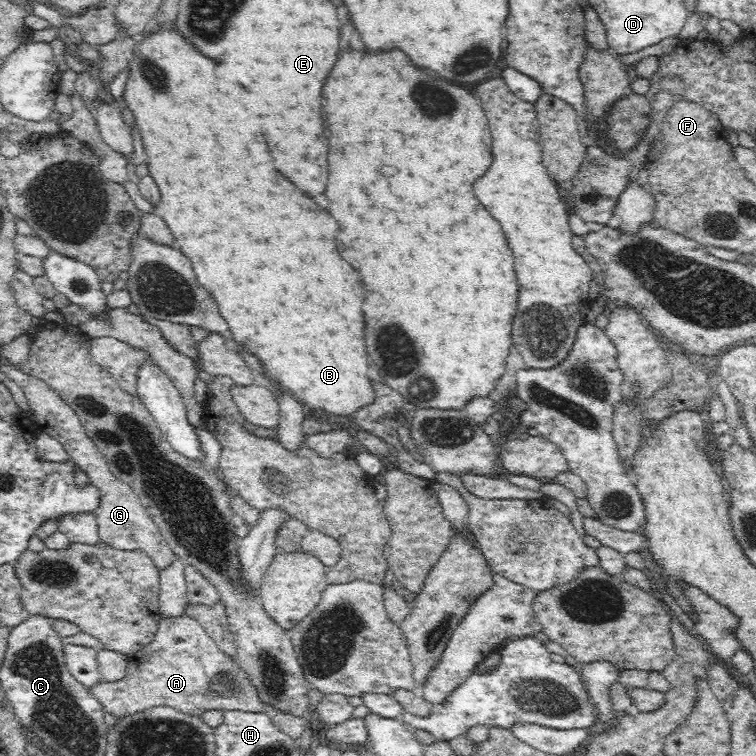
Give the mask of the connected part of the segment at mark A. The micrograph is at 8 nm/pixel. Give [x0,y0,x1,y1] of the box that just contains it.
[90,615,270,719]

